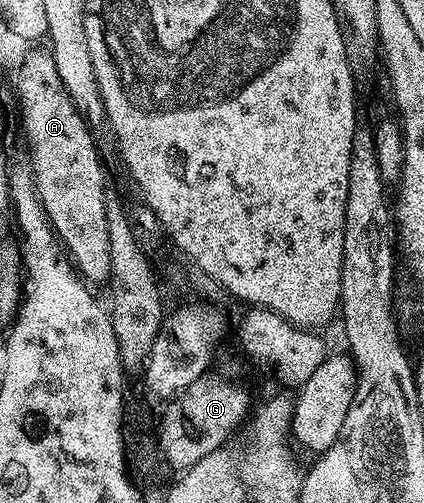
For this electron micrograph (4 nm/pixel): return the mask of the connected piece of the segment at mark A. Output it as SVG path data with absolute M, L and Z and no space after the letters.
M49 50L30 51L23 57L22 64L18 67L18 103L22 106L22 127L26 130L26 143L30 146L30 159L34 162L34 187L38 190L36 198L53 230L64 240L77 270L87 280L105 284L110 278L108 226L104 213L104 195L108 181L102 173L102 161L94 145L95 134L79 104L70 96Z

